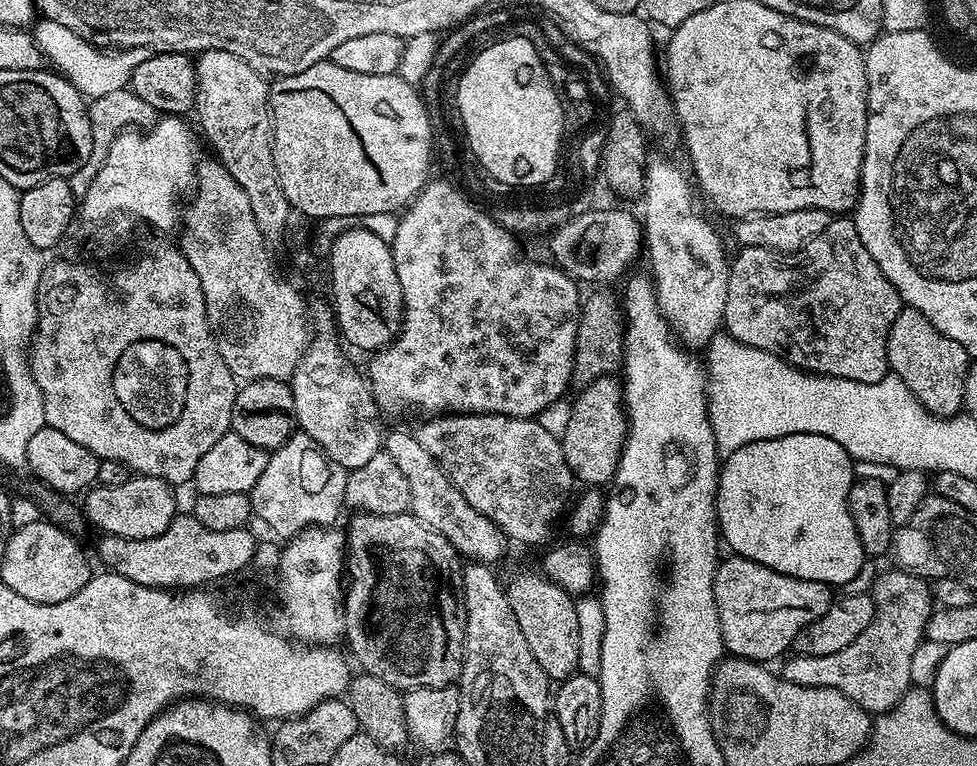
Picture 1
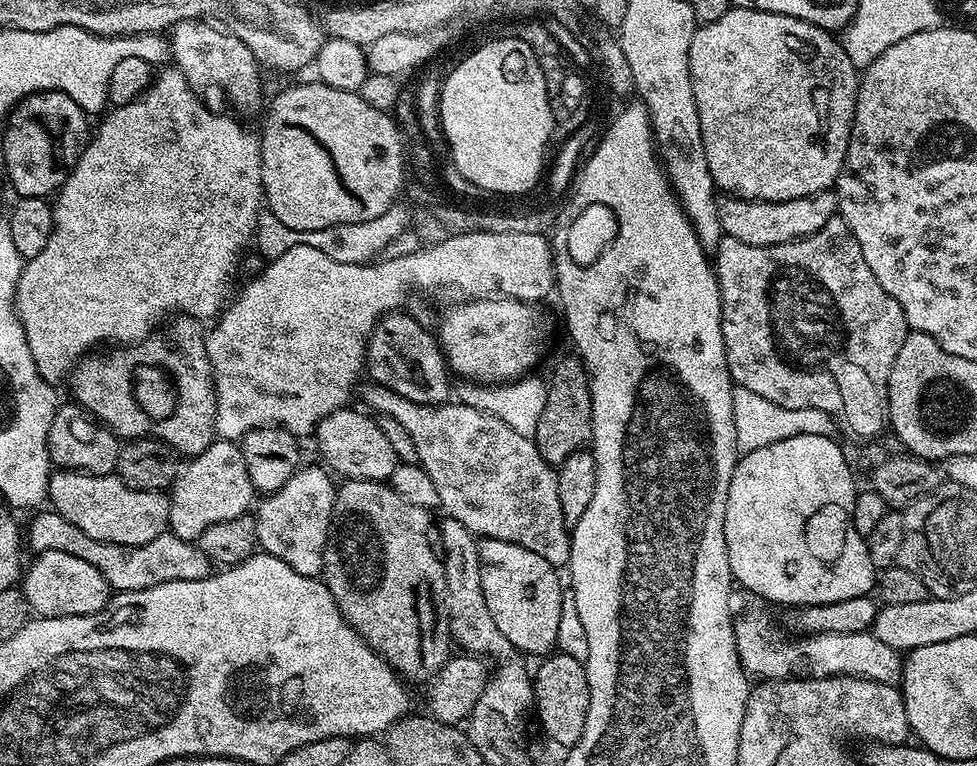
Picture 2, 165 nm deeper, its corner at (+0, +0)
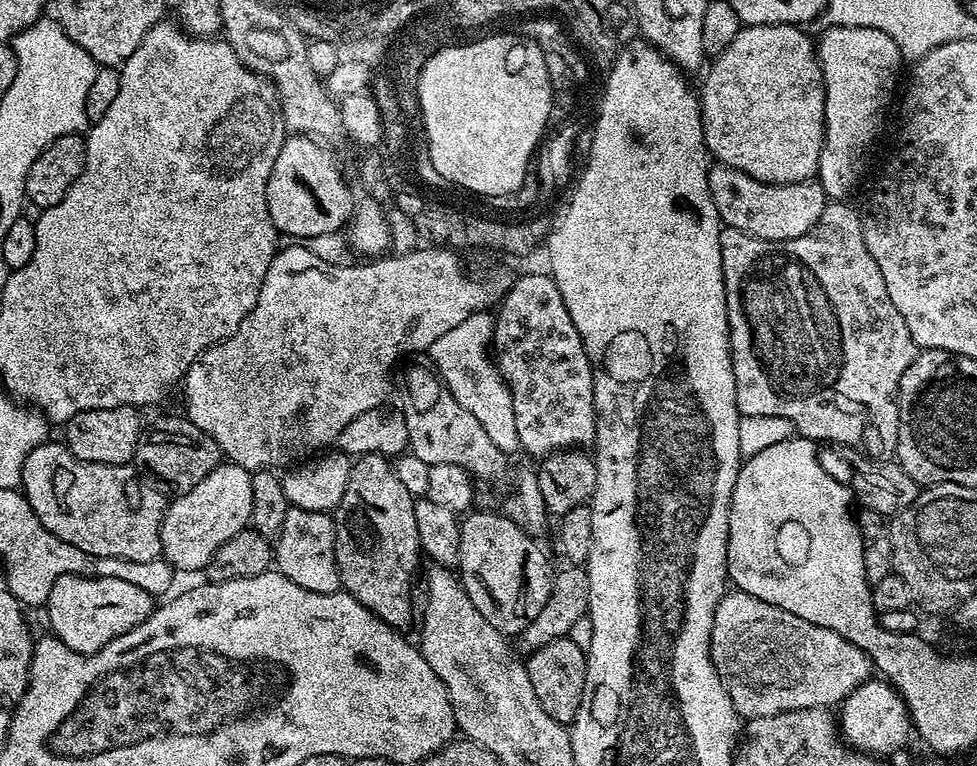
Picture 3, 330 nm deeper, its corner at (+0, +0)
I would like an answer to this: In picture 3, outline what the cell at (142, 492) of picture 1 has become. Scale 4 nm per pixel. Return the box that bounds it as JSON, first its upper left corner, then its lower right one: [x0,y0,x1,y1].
[20,443,164,562]

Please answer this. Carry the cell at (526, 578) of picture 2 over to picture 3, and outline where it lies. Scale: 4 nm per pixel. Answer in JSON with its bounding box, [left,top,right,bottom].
[458,510,554,638]

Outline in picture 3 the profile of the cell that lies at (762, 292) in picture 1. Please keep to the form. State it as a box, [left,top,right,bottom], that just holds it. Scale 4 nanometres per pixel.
[720,202,918,460]

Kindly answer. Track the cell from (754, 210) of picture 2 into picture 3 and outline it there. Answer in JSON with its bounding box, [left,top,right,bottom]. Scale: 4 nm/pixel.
[708,163,830,242]

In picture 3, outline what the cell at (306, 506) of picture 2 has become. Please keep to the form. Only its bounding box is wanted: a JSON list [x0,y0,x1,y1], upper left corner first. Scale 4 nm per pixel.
[274,507,341,594]

